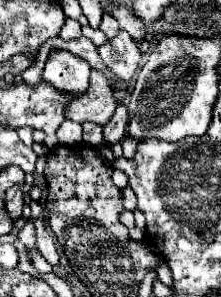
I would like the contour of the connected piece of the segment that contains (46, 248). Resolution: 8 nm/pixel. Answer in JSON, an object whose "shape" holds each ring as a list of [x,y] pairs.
{"shape":[[[35,219],[33,223],[35,223],[35,235],[37,235],[37,251],[47,259],[49,265],[57,265],[59,263],[59,253],[55,249],[53,235],[47,231],[47,227],[41,219]]]}

